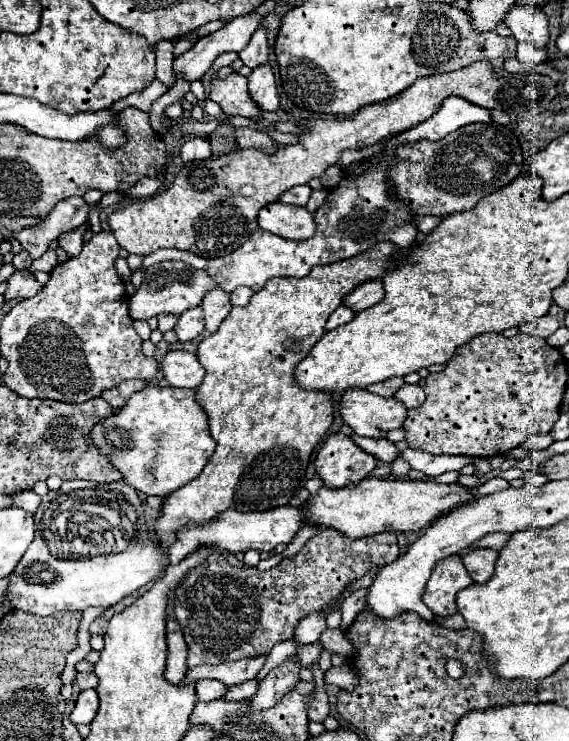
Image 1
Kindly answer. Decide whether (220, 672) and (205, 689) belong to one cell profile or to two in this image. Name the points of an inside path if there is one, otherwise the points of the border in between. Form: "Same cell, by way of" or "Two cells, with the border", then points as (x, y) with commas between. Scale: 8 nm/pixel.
Two cells, with the border (194, 684), (198, 680), (209, 678), (219, 680), (221, 683), (224, 683), (227, 687)

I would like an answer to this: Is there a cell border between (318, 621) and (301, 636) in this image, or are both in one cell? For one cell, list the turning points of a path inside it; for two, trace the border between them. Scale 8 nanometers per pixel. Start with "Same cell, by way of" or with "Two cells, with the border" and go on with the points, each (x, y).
Same cell, by way of (308, 627)

